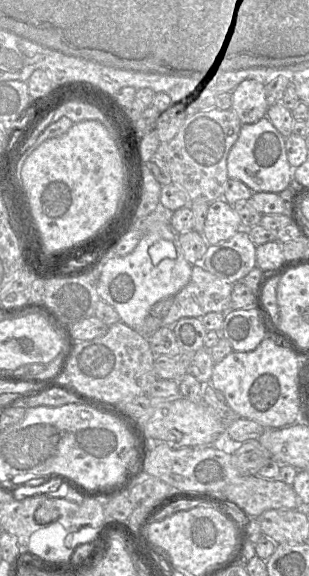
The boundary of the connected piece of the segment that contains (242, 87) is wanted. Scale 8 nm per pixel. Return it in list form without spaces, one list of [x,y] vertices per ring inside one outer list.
[[[243,81],[232,92],[230,109],[237,115],[242,125],[255,123],[266,117],[268,108],[265,85],[257,81]]]

